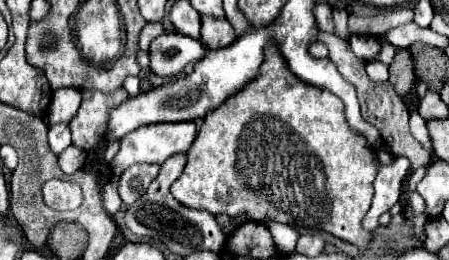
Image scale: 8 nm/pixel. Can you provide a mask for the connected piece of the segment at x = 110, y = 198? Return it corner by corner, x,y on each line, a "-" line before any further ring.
109,181
105,187
103,187
103,203
105,203
105,209
115,215
119,209
121,209
121,197
117,193
117,181

